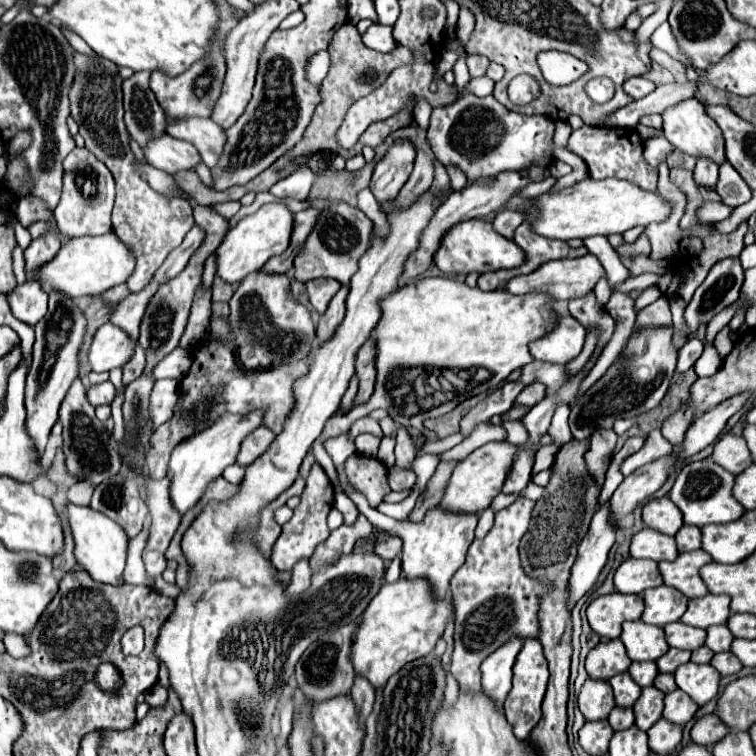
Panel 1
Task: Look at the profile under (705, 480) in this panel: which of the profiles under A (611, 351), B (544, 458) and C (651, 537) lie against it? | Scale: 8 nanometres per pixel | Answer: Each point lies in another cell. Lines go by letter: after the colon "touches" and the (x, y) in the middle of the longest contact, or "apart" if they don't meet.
A: apart
B: apart
C: apart

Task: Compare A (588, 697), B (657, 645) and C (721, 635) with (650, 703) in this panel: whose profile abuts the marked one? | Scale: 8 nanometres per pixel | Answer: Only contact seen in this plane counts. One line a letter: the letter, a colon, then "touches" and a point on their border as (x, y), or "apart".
A: apart
B: apart
C: apart

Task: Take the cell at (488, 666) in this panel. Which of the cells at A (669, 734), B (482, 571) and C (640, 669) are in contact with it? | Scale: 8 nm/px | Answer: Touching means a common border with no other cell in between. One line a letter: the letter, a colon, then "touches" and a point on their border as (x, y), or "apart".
A: apart
B: touches (491, 653)
C: apart

